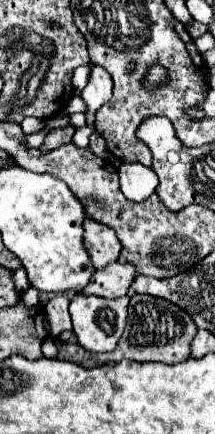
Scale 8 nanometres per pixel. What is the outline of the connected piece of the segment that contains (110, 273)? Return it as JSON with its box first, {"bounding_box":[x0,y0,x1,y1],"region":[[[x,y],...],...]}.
{"bounding_box":[80,263,136,299],"region":[[[110,263],[104,269],[98,269],[90,279],[90,285],[82,289],[80,295],[98,295],[106,299],[116,299],[128,293],[132,279],[136,277],[134,265],[130,263]]]}

